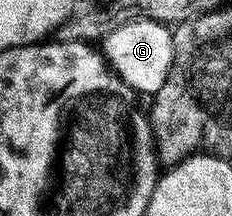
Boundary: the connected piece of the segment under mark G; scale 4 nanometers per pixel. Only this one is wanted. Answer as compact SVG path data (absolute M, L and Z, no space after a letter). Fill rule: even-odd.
M129 19L112 30L106 39L101 41L101 51L104 53L111 69L125 81L135 93L153 94L164 86L174 61L174 34L167 25L155 20Z

